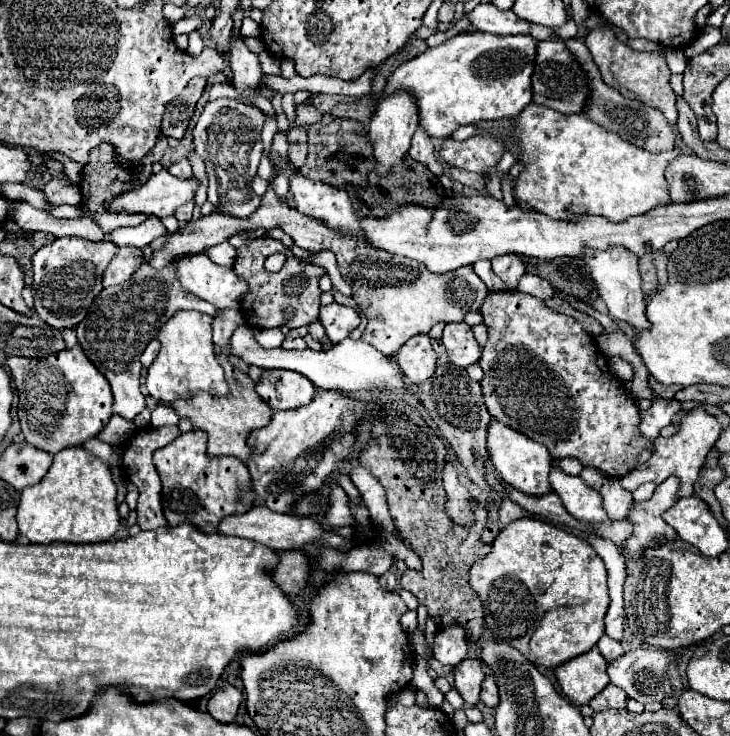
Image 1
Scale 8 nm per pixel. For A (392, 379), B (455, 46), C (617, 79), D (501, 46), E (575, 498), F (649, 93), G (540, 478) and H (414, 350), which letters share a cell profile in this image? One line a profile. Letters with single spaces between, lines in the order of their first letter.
A
B D
C F
E
G
H

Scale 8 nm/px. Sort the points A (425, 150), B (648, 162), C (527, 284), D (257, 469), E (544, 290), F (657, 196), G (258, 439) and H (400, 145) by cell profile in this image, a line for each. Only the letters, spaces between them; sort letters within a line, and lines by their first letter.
A
B F
C E
D G
H

